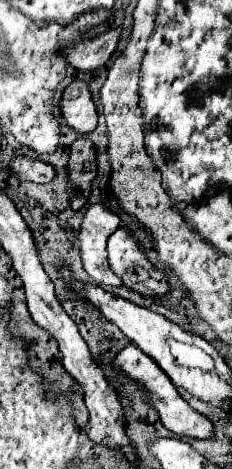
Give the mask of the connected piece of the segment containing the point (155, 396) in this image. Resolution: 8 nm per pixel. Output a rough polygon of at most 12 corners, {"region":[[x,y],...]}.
{"region":[[138,346],[114,366],[146,388],[168,430],[214,438],[214,426],[178,394],[166,372]]}

